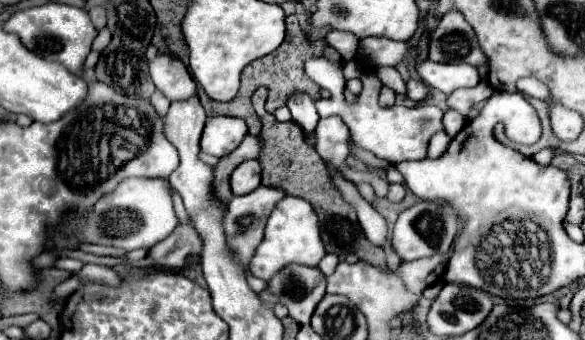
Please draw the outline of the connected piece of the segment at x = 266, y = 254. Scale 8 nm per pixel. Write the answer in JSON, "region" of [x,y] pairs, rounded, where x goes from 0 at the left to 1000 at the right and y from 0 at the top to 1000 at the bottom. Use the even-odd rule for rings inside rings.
{"region":[[[489,576],[479,588],[462,629],[451,676],[451,700],[441,718],[431,765],[427,765],[427,800],[438,818],[462,824],[479,788],[489,788],[492,776],[520,776],[520,782],[544,782],[544,771],[557,753],[554,718],[547,706],[547,659],[537,612],[506,576]]]}

